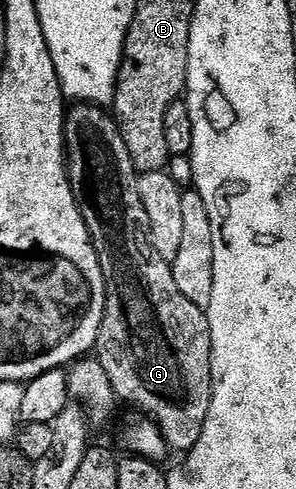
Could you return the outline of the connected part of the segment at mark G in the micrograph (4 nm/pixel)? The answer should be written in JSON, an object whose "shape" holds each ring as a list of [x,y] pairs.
{"shape":[[[74,104],[66,111],[66,161],[68,163],[68,181],[74,190],[76,204],[82,209],[82,220],[85,222],[90,240],[95,252],[98,253],[98,269],[101,270],[106,281],[106,307],[104,308],[104,320],[98,325],[98,341],[96,343],[96,359],[106,371],[111,388],[119,399],[122,398],[130,406],[135,406],[139,410],[139,415],[145,416],[154,425],[160,428],[164,436],[167,447],[171,451],[182,450],[189,452],[200,436],[204,432],[204,420],[208,420],[208,408],[212,404],[212,392],[214,391],[214,381],[212,380],[212,332],[206,319],[206,311],[201,310],[196,304],[188,300],[180,288],[176,288],[174,279],[174,268],[169,261],[166,262],[158,255],[159,247],[150,243],[150,234],[146,229],[151,229],[152,222],[148,212],[144,208],[144,200],[140,200],[138,191],[138,179],[140,177],[132,164],[132,156],[128,152],[128,144],[124,144],[122,131],[118,129],[118,123],[101,106],[91,106],[89,104]]]}

